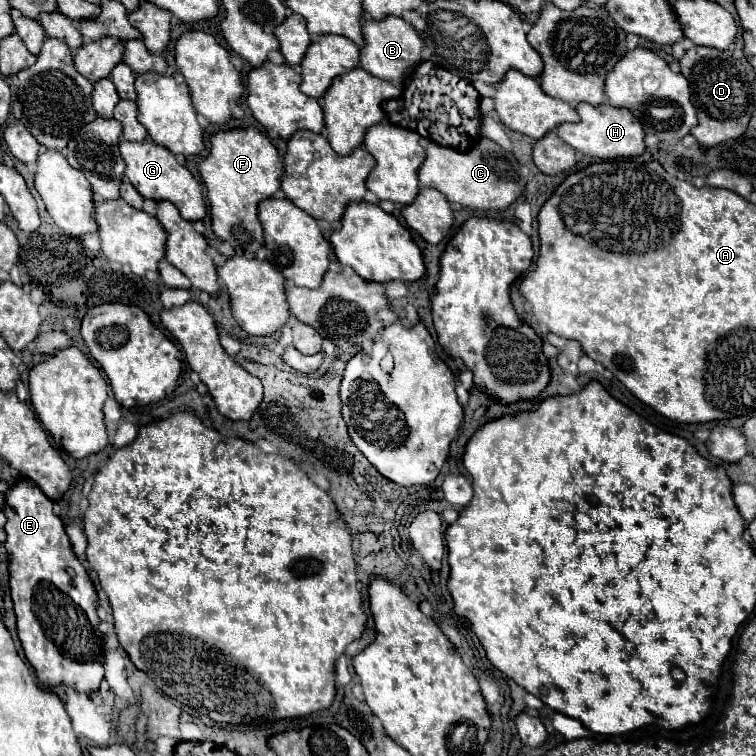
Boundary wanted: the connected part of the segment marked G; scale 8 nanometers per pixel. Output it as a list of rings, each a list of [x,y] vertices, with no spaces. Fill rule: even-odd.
[[[121,140],[119,150],[121,150],[121,156],[127,164],[125,176],[129,178],[129,182],[135,186],[135,190],[143,198],[153,200],[153,202],[163,202],[163,200],[173,202],[179,208],[181,216],[189,222],[197,222],[197,220],[205,218],[207,204],[203,198],[201,184],[193,178],[193,174],[183,164],[177,162],[177,158],[167,148],[153,144],[151,140],[145,140],[139,144],[131,144],[127,140]]]

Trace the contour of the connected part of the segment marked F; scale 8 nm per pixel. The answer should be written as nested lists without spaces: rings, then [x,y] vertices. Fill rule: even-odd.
[[[253,126],[221,130],[211,136],[209,156],[201,160],[199,172],[207,188],[213,232],[221,240],[229,242],[235,250],[253,256],[265,244],[263,228],[257,218],[257,204],[261,200],[273,198],[273,194],[281,188],[279,178],[283,176],[283,160],[277,148]]]

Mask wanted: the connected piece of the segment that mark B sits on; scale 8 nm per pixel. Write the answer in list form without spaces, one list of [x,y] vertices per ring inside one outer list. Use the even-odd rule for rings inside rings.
[[[387,16],[383,22],[363,18],[361,24],[363,24],[365,46],[361,50],[359,66],[363,66],[369,74],[389,80],[389,82],[399,82],[399,80],[405,80],[405,76],[409,76],[417,64],[421,64],[423,42],[417,34],[417,30],[411,24],[407,24],[403,18]]]

